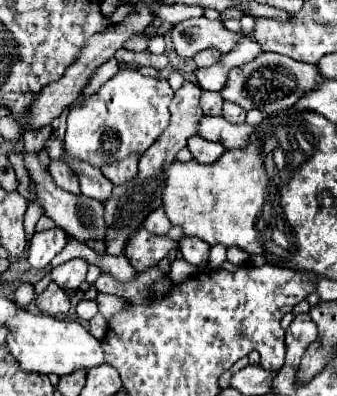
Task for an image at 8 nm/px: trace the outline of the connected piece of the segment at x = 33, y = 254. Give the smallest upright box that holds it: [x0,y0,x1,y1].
[28,227,66,269]

